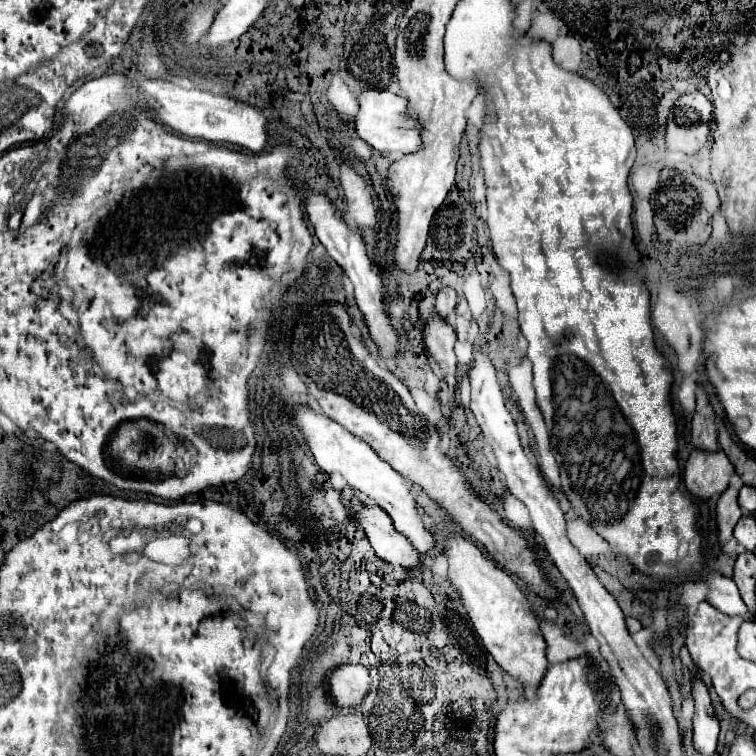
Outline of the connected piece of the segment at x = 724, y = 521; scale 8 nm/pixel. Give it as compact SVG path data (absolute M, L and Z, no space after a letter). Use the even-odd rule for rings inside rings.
M727 488L725 494L719 496L717 500L717 540L719 540L719 548L725 548L725 544L731 540L733 536L733 528L739 522L739 518L743 516L739 504L737 504L737 488Z

